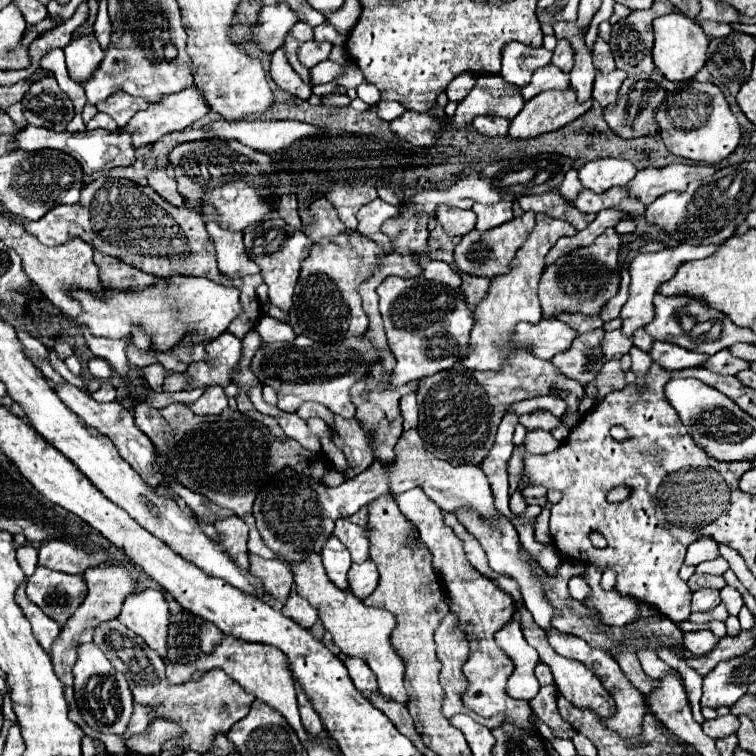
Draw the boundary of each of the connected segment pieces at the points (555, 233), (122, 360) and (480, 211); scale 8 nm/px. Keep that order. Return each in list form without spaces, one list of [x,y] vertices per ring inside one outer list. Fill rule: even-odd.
[[[536,214],[536,226],[528,240],[520,246],[514,260],[510,262],[510,272],[504,276],[496,276],[496,280],[490,280],[490,288],[484,296],[484,300],[474,310],[476,328],[472,328],[470,342],[468,342],[468,356],[466,356],[466,368],[470,370],[496,370],[506,360],[506,356],[514,350],[510,344],[510,336],[514,332],[514,326],[520,320],[536,324],[542,318],[540,300],[538,300],[538,282],[544,272],[544,256],[548,250],[556,244],[558,238],[574,234],[574,226],[552,218],[548,214]]]
[[[80,326],[86,342],[88,342],[88,348],[94,352],[94,356],[98,358],[104,358],[110,362],[110,366],[120,374],[128,374],[130,370],[130,364],[128,364],[128,358],[126,358],[126,344],[130,342],[128,338],[124,340],[108,340],[108,338],[96,338],[88,332],[88,328]]]
[[[500,200],[496,204],[474,204],[472,210],[478,216],[476,230],[480,232],[512,220],[512,202],[506,202],[506,200]]]

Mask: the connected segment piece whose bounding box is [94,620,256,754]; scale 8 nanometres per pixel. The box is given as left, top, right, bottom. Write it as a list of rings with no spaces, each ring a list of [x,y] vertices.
[[[118,620],[100,624],[100,628],[96,628],[94,632],[94,644],[112,660],[116,670],[128,676],[134,704],[154,708],[150,712],[150,722],[156,718],[166,718],[174,720],[184,728],[186,736],[166,740],[162,744],[162,752],[166,752],[168,748],[176,748],[176,744],[184,750],[188,748],[188,752],[200,752],[200,754],[206,752],[212,746],[214,736],[226,734],[232,728],[232,724],[236,724],[248,714],[252,702],[256,700],[254,694],[244,692],[244,688],[240,688],[240,684],[236,684],[236,680],[232,680],[220,668],[210,670],[198,682],[184,682],[182,686],[170,684],[168,678],[164,676],[164,660],[156,656],[156,652],[152,652],[152,648],[148,648],[144,640],[140,640],[134,632],[124,628],[124,624],[120,624]]]

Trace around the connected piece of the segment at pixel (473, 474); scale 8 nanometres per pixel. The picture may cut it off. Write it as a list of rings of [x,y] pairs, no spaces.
[[[404,430],[398,438],[394,452],[396,462],[392,466],[374,462],[368,470],[358,474],[354,480],[340,484],[338,488],[324,486],[312,476],[286,470],[286,478],[280,478],[278,484],[270,490],[260,492],[254,502],[256,526],[268,548],[272,548],[278,554],[278,558],[286,562],[298,562],[302,560],[302,554],[320,552],[324,540],[332,536],[334,522],[338,518],[352,516],[362,506],[368,506],[372,498],[378,498],[382,494],[402,494],[414,486],[420,486],[444,512],[454,512],[456,508],[472,506],[484,518],[496,516],[498,510],[492,502],[490,482],[486,474],[480,470],[480,466],[452,466],[444,460],[436,460],[436,456],[432,456],[432,452],[424,448],[424,442],[420,440],[416,430]]]

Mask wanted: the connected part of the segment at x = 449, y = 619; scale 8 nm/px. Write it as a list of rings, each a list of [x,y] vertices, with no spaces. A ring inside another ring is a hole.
[[[448,614],[448,616],[442,620],[442,624],[438,626],[438,630],[436,630],[434,638],[436,638],[436,646],[438,646],[438,658],[440,658],[440,662],[442,662],[440,682],[442,682],[444,692],[446,692],[446,698],[444,698],[444,704],[442,704],[442,714],[444,714],[446,718],[452,718],[454,714],[467,714],[472,716],[472,718],[476,718],[477,722],[480,722],[482,725],[486,725],[489,729],[498,727],[504,721],[503,714],[498,714],[492,718],[484,719],[474,714],[470,708],[466,708],[466,706],[464,706],[464,702],[462,702],[462,694],[464,694],[464,692],[466,692],[466,688],[468,688],[468,680],[466,680],[466,676],[462,674],[464,660],[468,658],[468,640],[464,640],[464,634],[458,630],[458,626],[456,626],[456,616]]]

